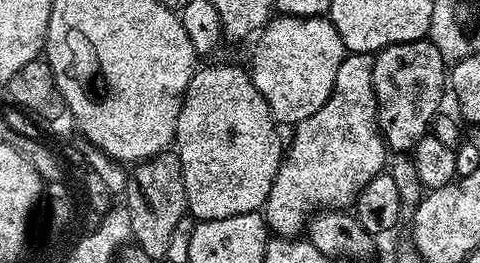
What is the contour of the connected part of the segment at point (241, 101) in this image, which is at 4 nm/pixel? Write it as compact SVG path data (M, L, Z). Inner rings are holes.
M210 65L194 72L182 94L180 115L174 128L174 145L182 165L189 216L198 221L211 221L259 212L282 166L284 137L282 141L277 128L264 95L260 95L245 68Z

